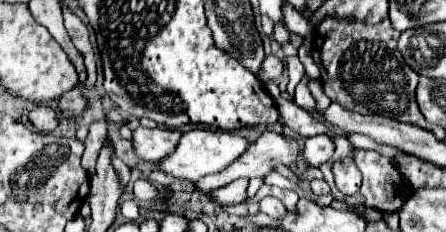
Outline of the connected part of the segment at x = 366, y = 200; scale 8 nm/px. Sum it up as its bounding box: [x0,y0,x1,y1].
[320,135,410,211]

